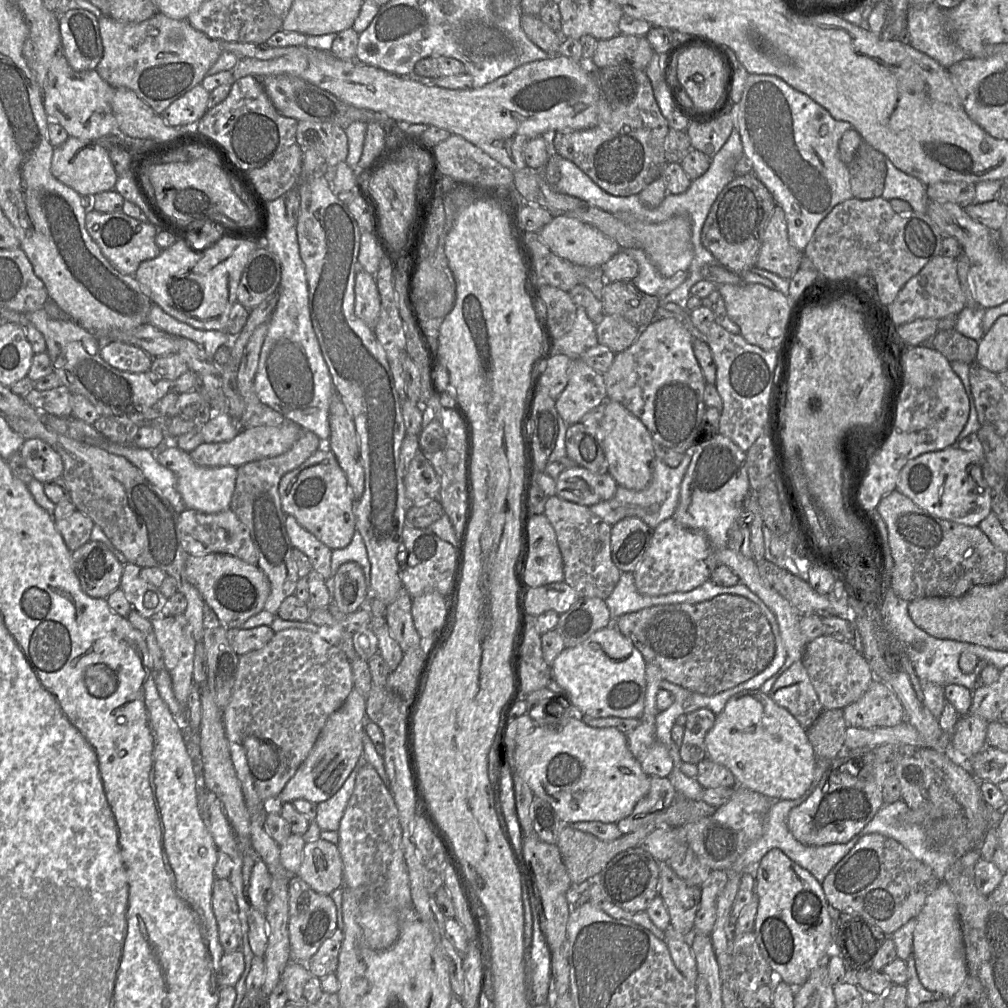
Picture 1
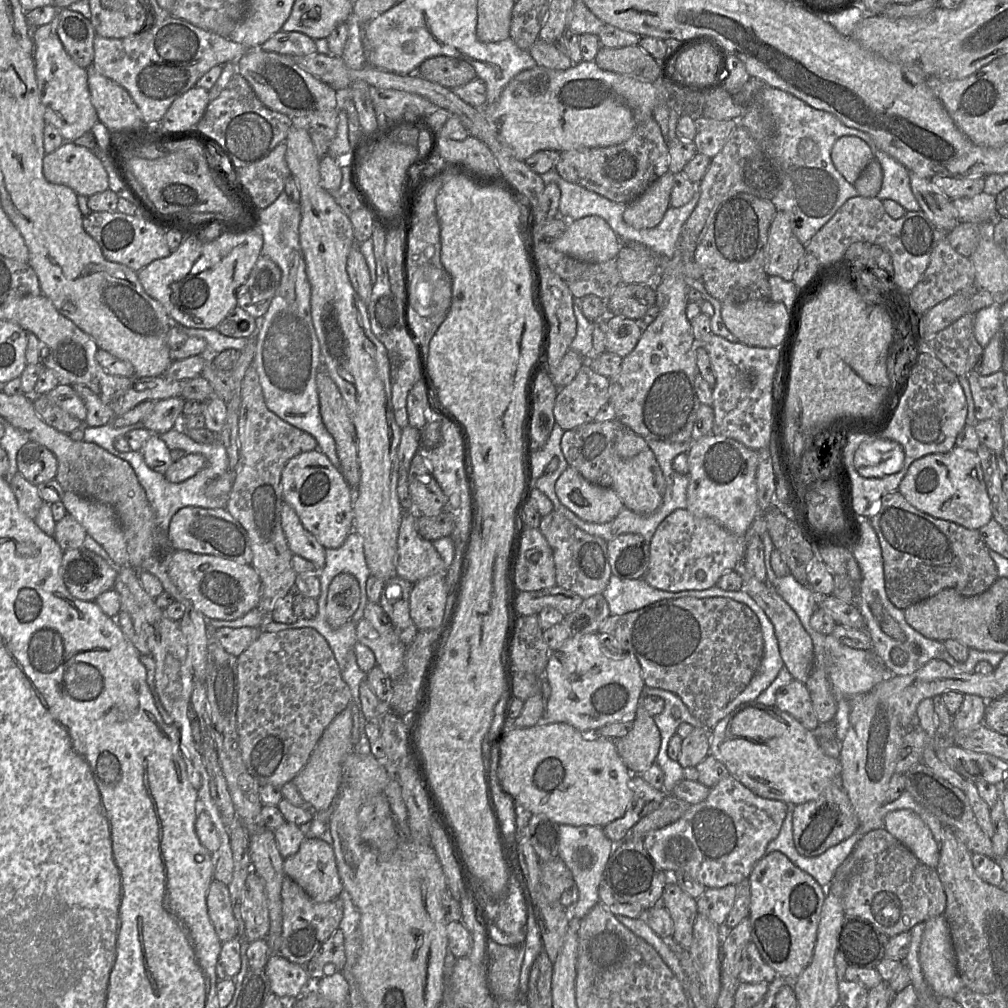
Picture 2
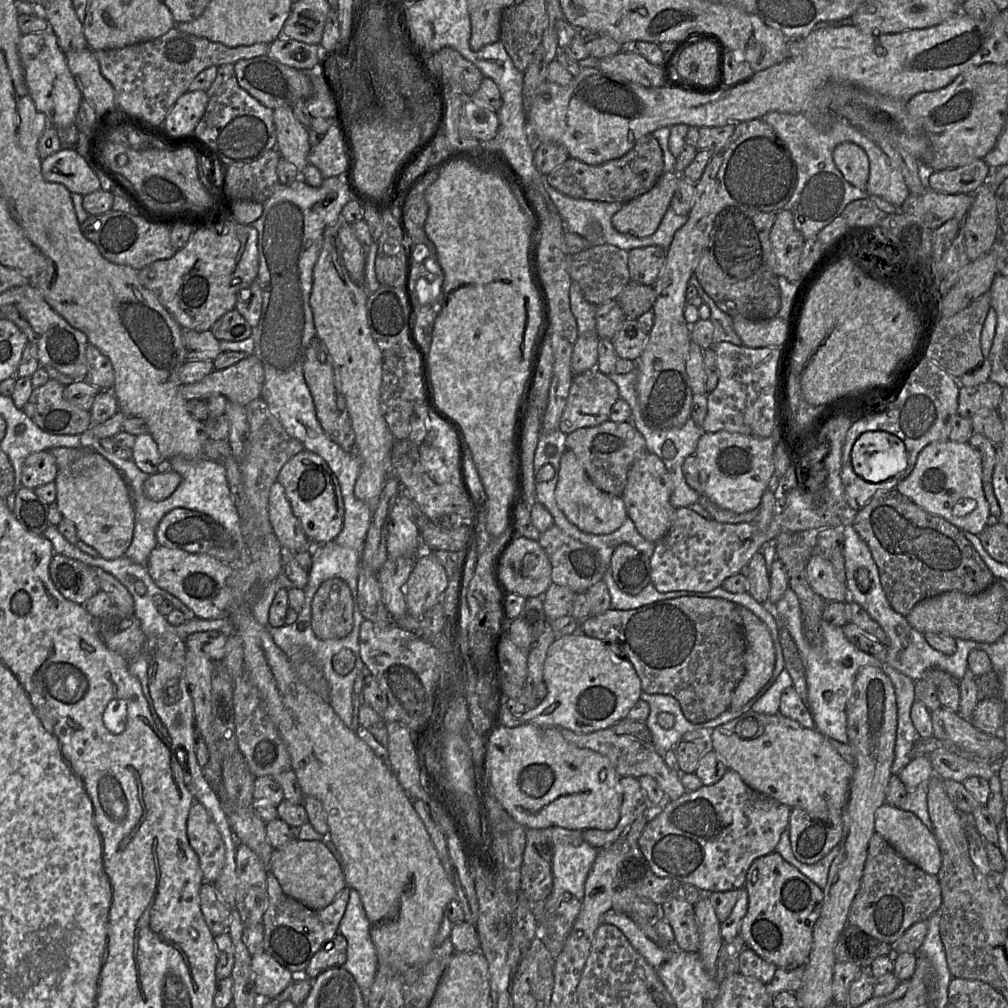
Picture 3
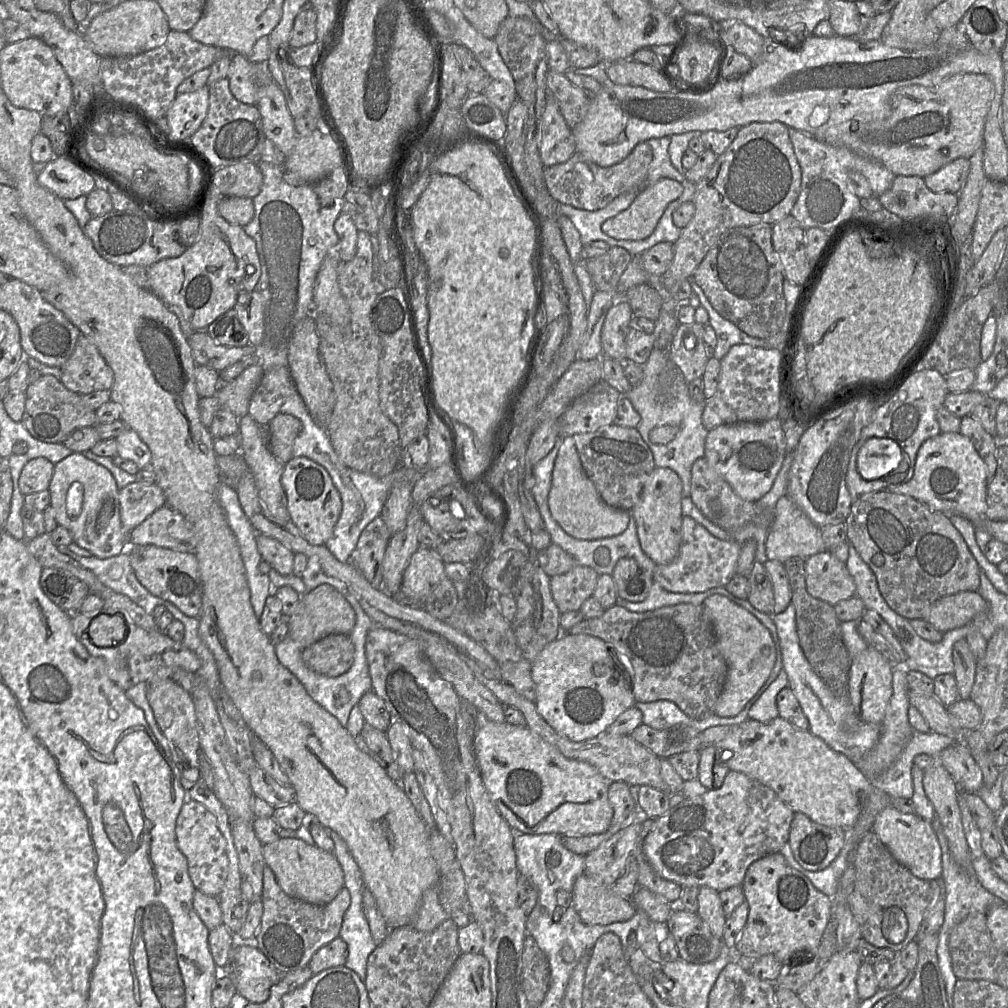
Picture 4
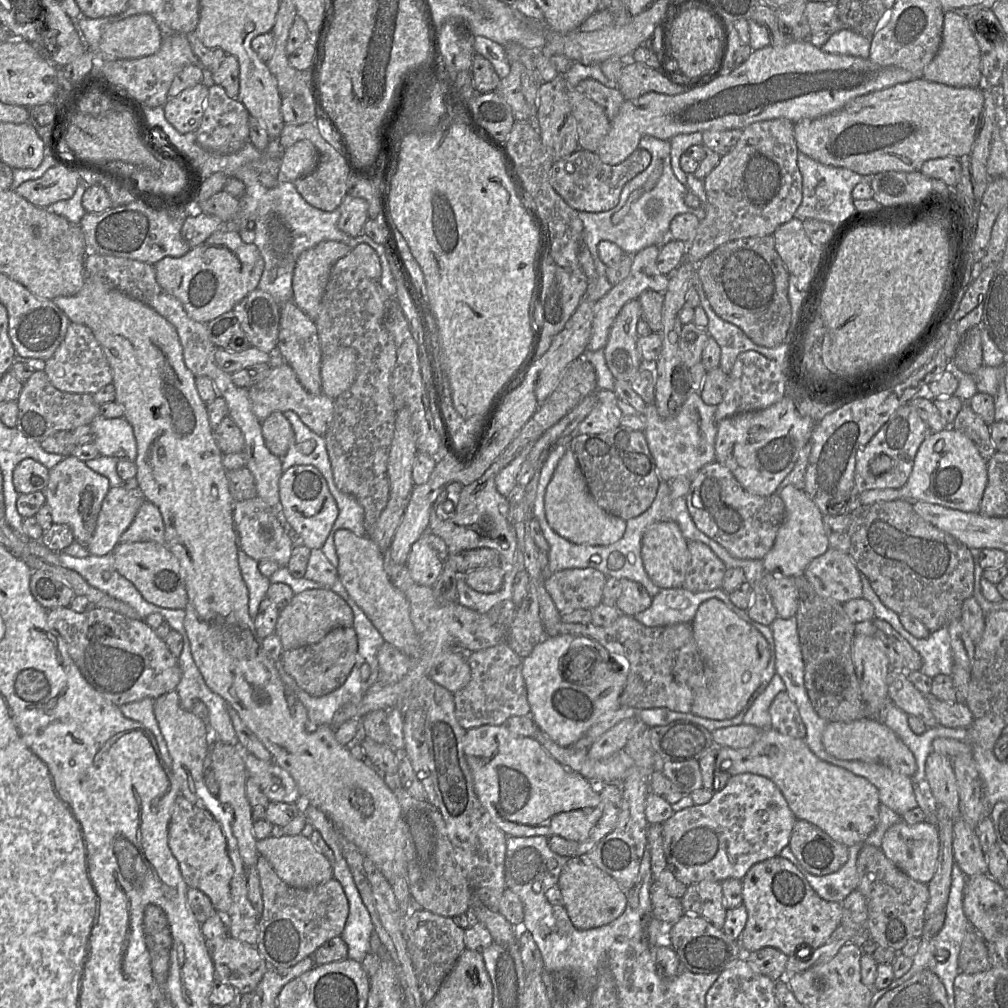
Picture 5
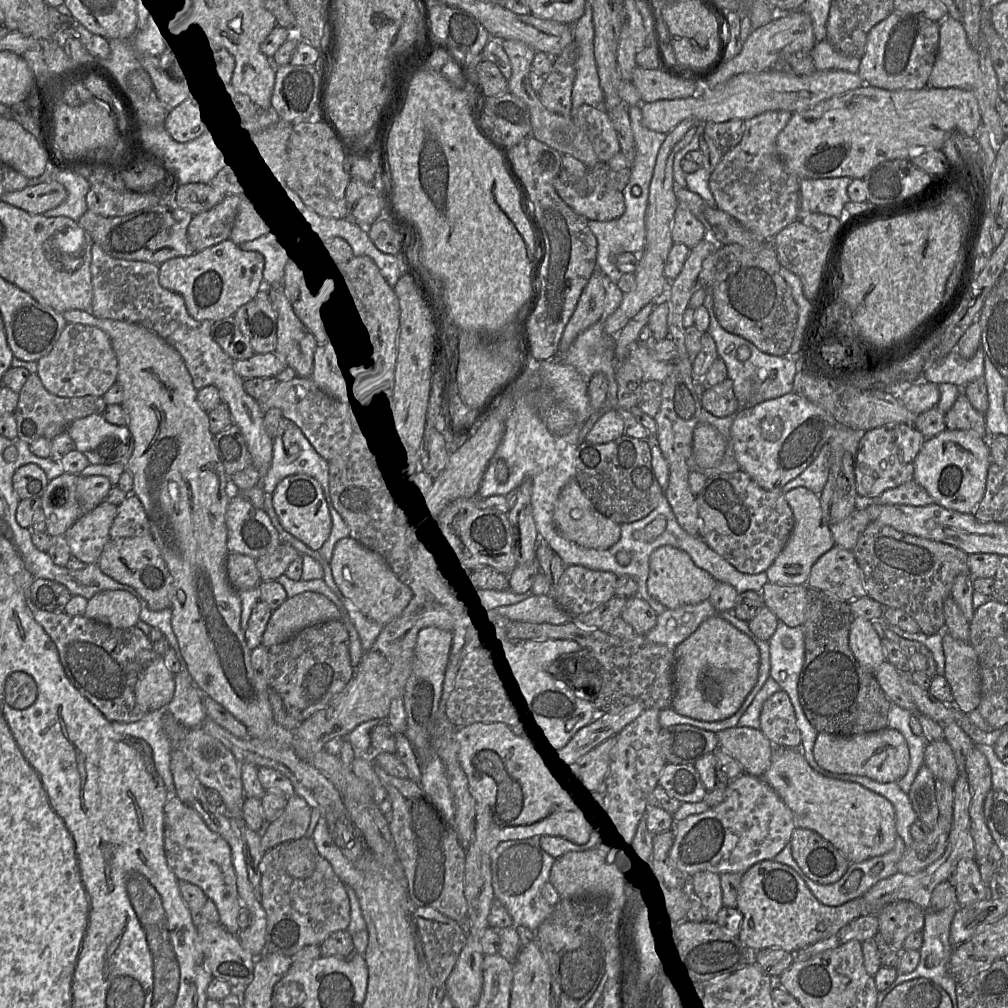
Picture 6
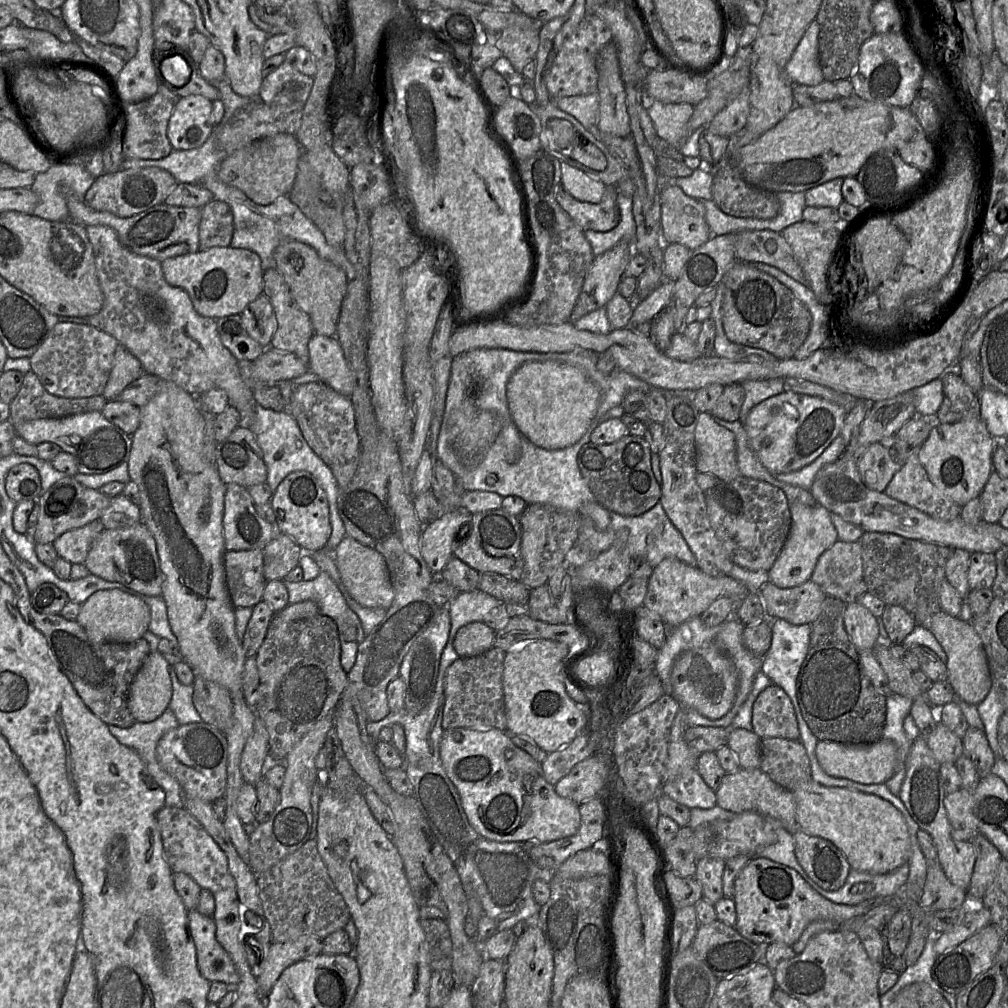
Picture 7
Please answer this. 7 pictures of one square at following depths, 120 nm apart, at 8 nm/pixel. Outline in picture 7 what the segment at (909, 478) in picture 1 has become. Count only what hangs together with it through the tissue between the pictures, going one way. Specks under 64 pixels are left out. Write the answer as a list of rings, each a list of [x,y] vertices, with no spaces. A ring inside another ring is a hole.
[[[981,418],[956,423],[939,423],[932,428],[921,445],[919,460],[929,479],[947,497],[964,506],[982,493],[993,468],[996,439],[989,433]]]

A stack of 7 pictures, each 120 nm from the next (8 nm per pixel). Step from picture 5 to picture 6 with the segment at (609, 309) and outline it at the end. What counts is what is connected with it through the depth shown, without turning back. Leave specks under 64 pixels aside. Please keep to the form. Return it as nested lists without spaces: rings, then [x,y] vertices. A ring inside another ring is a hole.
[[[694,117],[683,120],[666,135],[666,139],[660,147],[649,187],[648,202],[645,212],[645,247],[639,254],[639,262],[635,271],[635,288],[631,292],[623,294],[623,300],[619,308],[613,314],[603,319],[604,330],[610,336],[616,336],[640,309],[648,303],[662,299],[662,292],[667,286],[667,281],[669,281],[664,275],[664,266],[669,251],[673,246],[671,231],[675,210],[678,204],[674,193],[674,157],[691,142],[697,129],[702,124],[704,124],[702,121]]]

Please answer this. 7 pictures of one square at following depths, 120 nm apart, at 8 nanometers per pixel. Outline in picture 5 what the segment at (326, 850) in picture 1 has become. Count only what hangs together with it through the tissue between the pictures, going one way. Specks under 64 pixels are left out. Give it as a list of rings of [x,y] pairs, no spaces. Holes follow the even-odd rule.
[[[302,835],[269,836],[257,841],[257,850],[259,855],[270,862],[278,877],[289,886],[311,888],[333,878],[332,864],[315,848],[310,838]]]

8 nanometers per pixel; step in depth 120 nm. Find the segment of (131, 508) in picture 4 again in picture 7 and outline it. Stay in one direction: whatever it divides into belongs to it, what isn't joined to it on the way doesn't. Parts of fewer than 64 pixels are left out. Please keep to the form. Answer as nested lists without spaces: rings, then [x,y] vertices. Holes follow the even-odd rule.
[[[94,520],[81,528],[63,533],[51,544],[66,561],[83,564],[94,539],[103,529],[100,520]]]

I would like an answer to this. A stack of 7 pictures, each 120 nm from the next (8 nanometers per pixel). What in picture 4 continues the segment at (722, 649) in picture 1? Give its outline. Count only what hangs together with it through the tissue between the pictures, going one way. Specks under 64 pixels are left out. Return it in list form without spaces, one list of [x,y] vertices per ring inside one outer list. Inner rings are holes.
[[[681,603],[646,612],[630,612],[614,604],[602,616],[583,619],[568,632],[598,637],[608,648],[614,649],[633,677],[632,691],[636,702],[669,700],[693,719],[713,714],[728,667],[717,647],[703,605]]]

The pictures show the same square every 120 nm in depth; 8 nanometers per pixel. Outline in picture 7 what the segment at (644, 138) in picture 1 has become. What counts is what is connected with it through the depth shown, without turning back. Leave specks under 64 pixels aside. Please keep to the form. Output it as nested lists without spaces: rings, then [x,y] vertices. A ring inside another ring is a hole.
[[[560,183],[555,198],[560,207],[583,230],[608,232],[620,221],[615,187],[606,187],[602,200],[597,204],[579,202]]]

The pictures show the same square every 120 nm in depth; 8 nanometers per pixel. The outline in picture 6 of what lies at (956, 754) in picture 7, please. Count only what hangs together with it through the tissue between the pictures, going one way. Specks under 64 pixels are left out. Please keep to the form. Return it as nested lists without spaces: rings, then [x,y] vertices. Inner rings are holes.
[[[945,739],[926,744],[924,764],[931,770],[935,779],[943,780],[954,786],[959,769],[952,748]]]

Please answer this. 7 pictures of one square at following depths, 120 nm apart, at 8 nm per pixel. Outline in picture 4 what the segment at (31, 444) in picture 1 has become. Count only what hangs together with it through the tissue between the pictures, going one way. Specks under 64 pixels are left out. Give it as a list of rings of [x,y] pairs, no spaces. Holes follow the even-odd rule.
[[[44,457],[29,460],[19,477],[19,488],[22,494],[30,494],[48,489],[54,472],[52,462]]]

